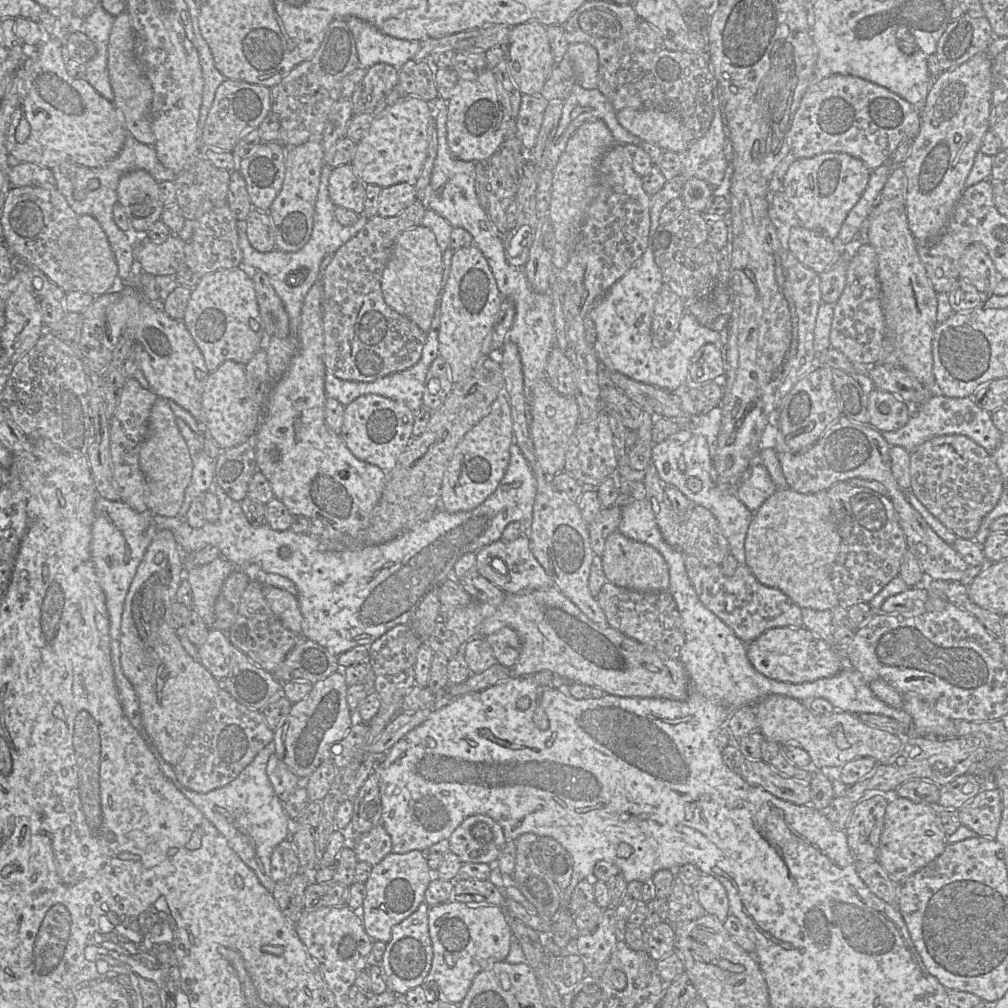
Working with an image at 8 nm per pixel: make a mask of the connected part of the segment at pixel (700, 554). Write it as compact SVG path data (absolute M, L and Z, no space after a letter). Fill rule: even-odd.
M651 463L643 472L646 488L645 498L651 504L657 525L665 541L671 547L680 551L684 557L693 555L704 566L720 566L730 554L730 546L713 514L705 507L695 505L689 515L678 516L665 494L666 483L660 479L654 464Z

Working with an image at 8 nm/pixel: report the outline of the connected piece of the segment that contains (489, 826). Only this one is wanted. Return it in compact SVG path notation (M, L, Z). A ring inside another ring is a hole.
M486 815L466 818L451 834L450 851L464 863L485 863L494 866L507 839L502 827Z

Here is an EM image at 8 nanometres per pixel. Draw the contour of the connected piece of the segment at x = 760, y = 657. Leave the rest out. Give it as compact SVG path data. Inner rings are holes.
M804 626L767 630L747 645L747 657L753 667L764 676L793 684L832 677L846 667L843 652L818 638Z

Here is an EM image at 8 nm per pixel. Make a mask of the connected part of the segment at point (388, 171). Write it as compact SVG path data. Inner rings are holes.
M402 96L390 108L385 108L371 123L366 135L357 143L351 166L365 184L386 188L398 183L415 183L427 156L429 130L435 123L434 110L430 103L416 96Z

